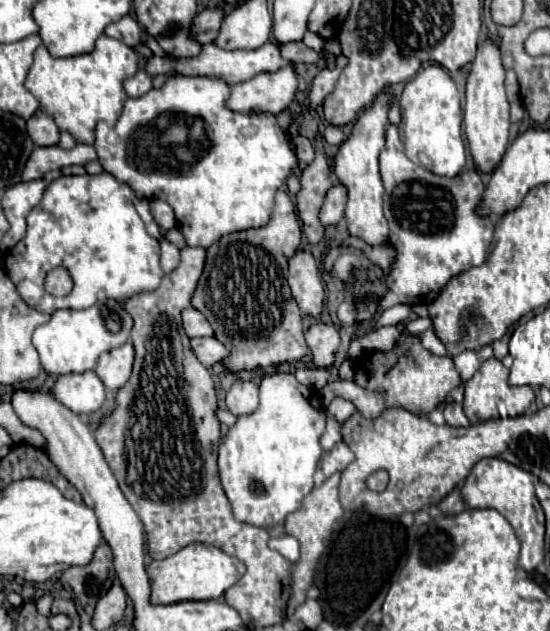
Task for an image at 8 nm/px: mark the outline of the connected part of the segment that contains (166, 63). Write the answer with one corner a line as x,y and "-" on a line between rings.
266,42
258,50
222,50
216,44
204,44
202,52
194,58
178,58
178,60
168,60
168,58
158,58
152,56
146,64
146,72
156,76
156,74
182,74
182,76
208,76
208,78
220,78
228,84
238,84
244,80
250,80
258,72
272,72
288,64
286,60
280,58
280,46
274,42

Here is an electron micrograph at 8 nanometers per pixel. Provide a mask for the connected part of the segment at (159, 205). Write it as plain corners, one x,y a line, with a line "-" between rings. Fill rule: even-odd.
152,200
150,210
152,210
152,214
154,214
156,224
162,228
162,232
166,232
166,230
170,230
170,228
176,226
174,210
172,210
164,200

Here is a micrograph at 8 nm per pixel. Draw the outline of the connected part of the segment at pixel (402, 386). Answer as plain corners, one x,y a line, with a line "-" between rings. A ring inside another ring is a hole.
416,340
416,342
412,342
410,350
404,356
400,356
398,362
386,374
386,384
384,384
386,408
400,406
414,414
430,414
458,384
460,384
460,376
454,368
452,358
434,356

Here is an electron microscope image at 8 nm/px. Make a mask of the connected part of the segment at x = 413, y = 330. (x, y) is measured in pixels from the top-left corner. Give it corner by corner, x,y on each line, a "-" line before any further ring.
429,317
417,318
415,320
409,320
405,328
412,335
418,335
423,333
427,328
432,325
432,321

